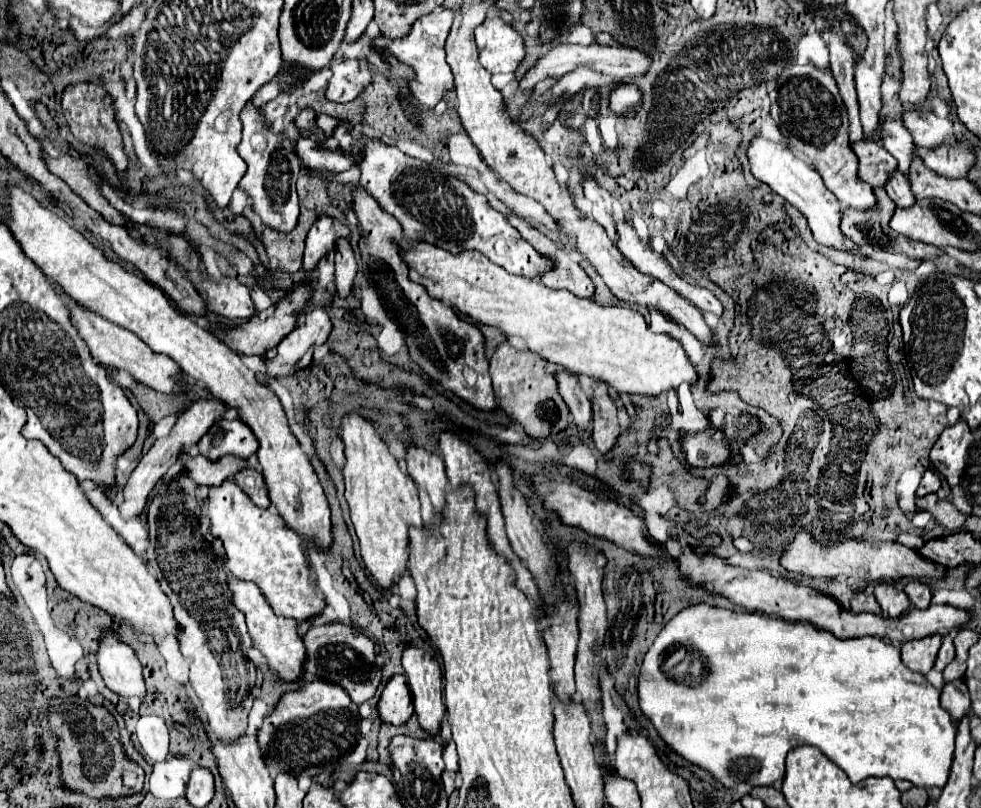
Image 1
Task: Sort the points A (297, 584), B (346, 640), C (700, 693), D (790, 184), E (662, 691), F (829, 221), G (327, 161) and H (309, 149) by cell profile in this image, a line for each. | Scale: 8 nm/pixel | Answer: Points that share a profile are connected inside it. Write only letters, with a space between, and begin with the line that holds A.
A
B
C E
D F
G H

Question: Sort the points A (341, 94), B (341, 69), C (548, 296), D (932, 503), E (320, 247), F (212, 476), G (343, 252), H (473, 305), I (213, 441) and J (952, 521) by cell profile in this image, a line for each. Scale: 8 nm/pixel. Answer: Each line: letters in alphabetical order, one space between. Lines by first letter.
A B
C H
D J
E
F
G
I

